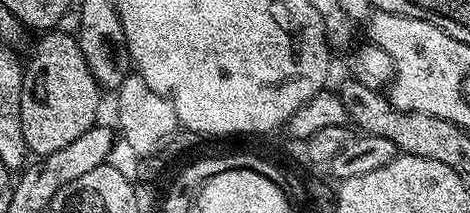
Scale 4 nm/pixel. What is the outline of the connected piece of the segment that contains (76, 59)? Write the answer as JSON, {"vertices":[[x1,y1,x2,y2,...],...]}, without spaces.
{"vertices":[[48,31,36,45,36,54,32,62,23,66,24,82,22,83,22,95,20,96,20,110,22,111,22,135,28,144,29,154,43,155,62,151,78,135,86,135,93,125,97,124,100,113,100,96,102,90,100,84,90,75,90,67,86,67,86,59,82,59,82,51,78,47,75,36,71,32]]}

